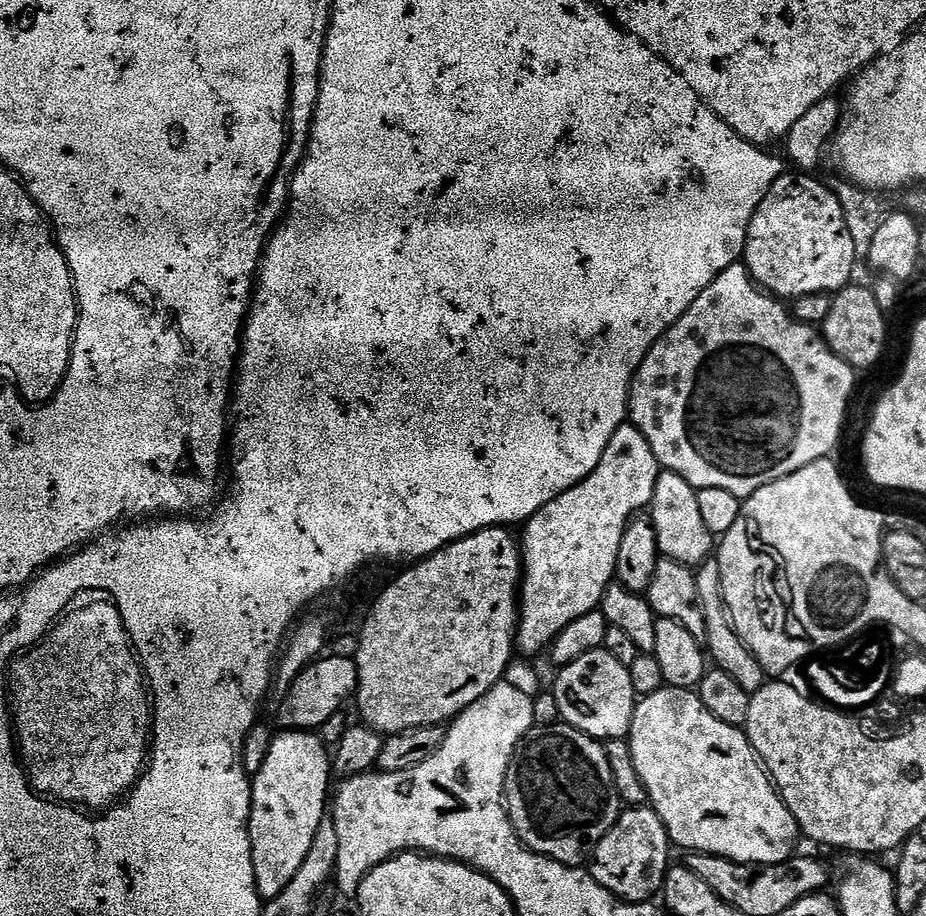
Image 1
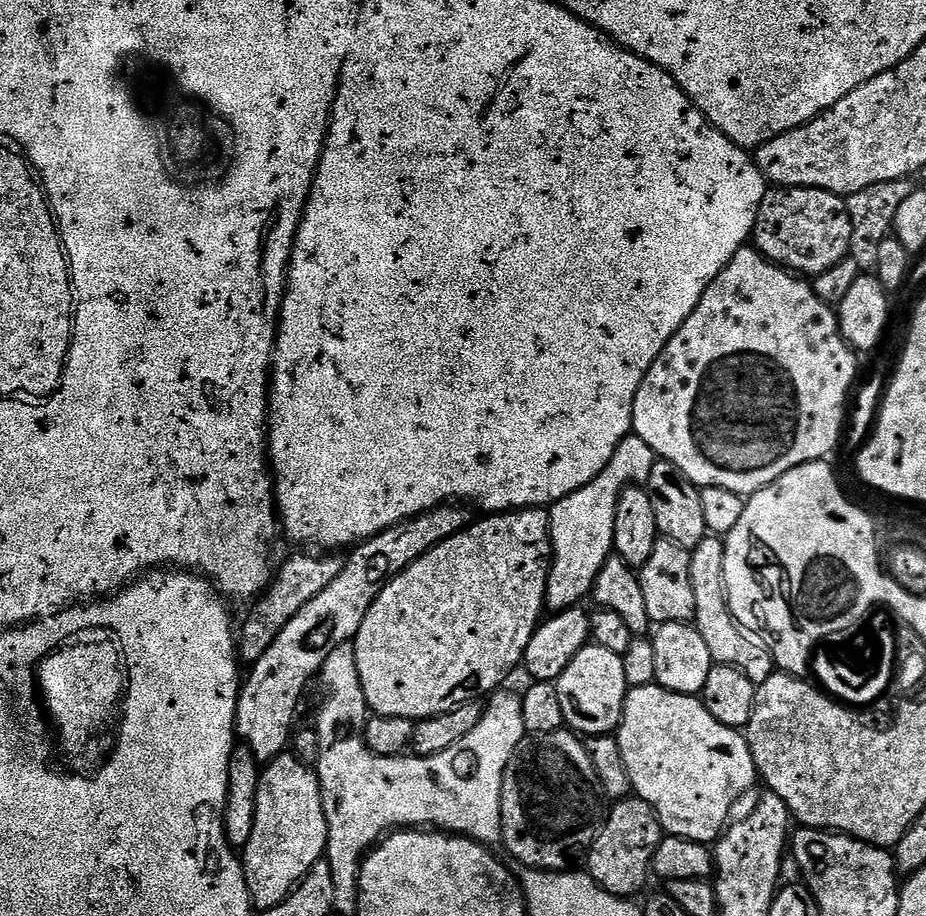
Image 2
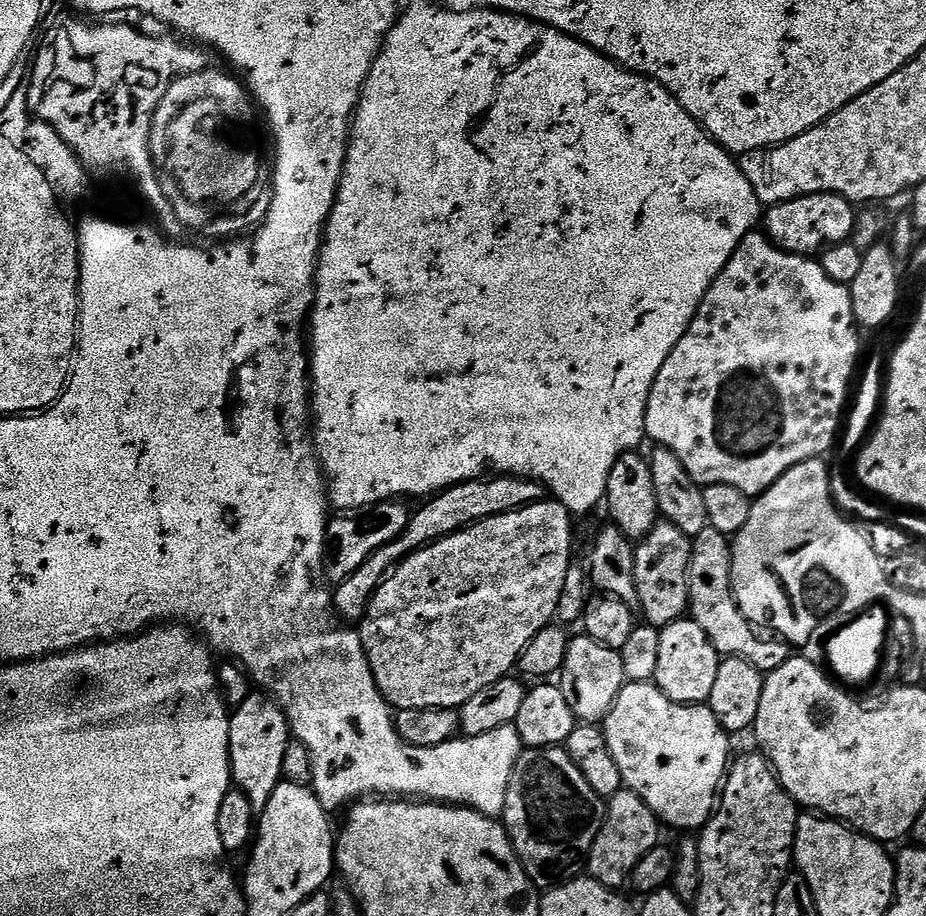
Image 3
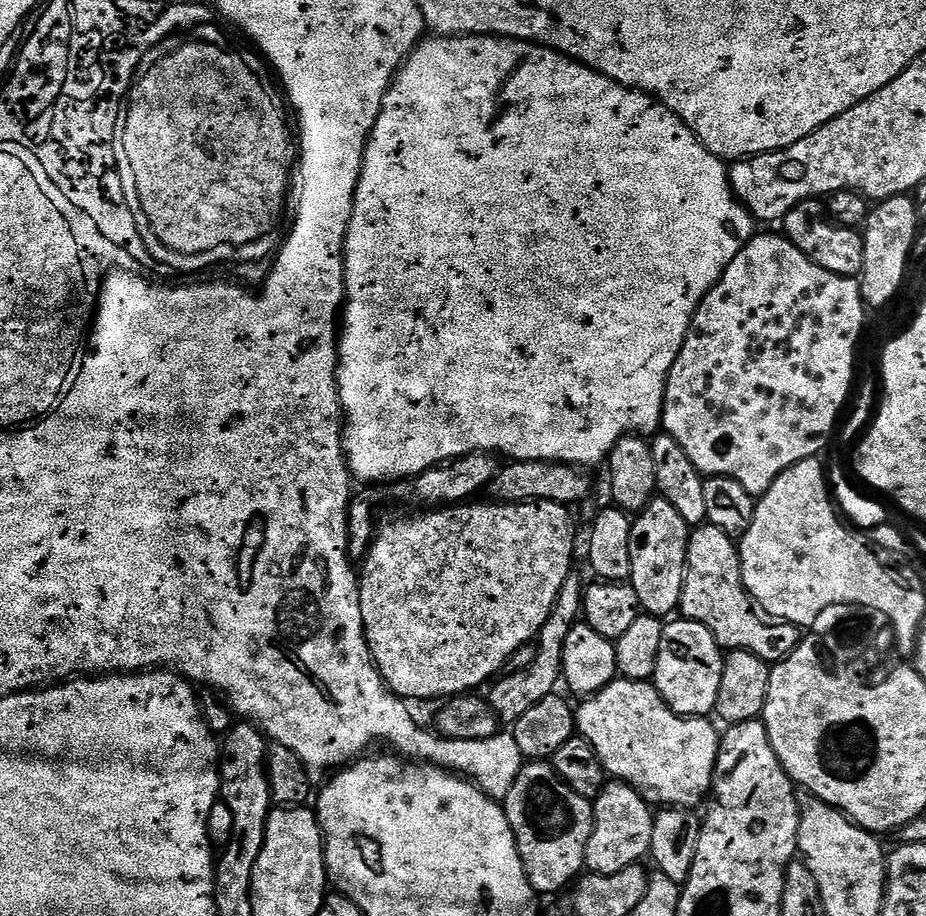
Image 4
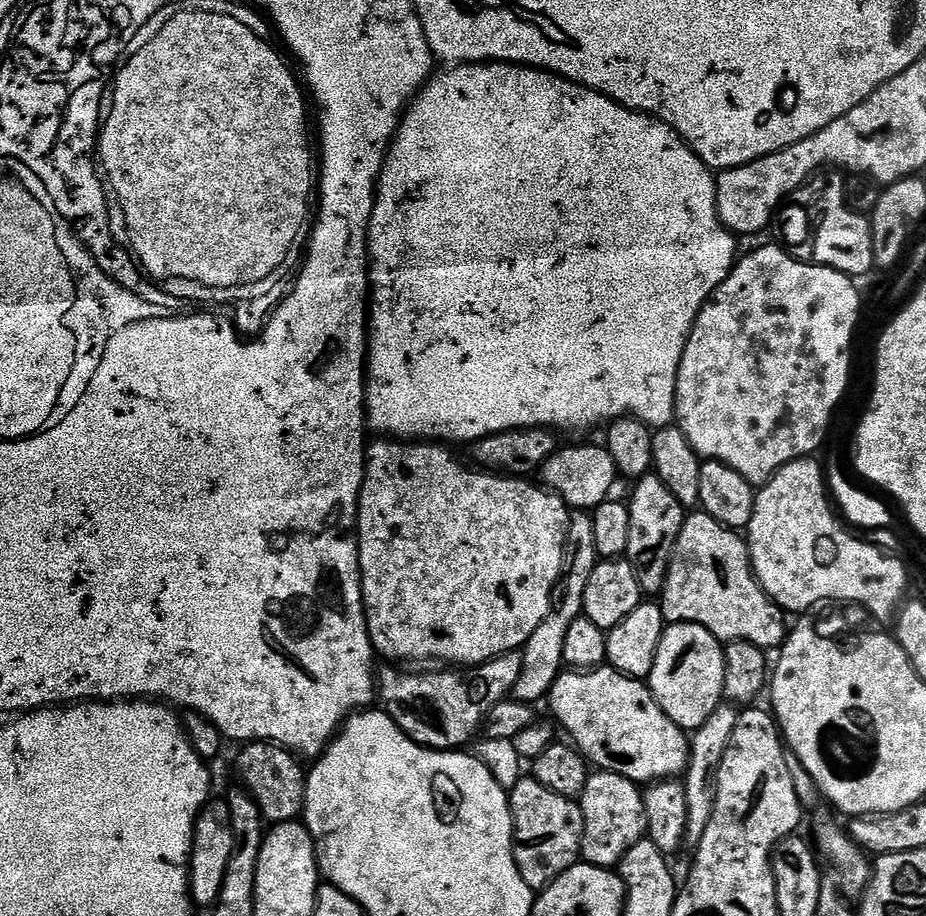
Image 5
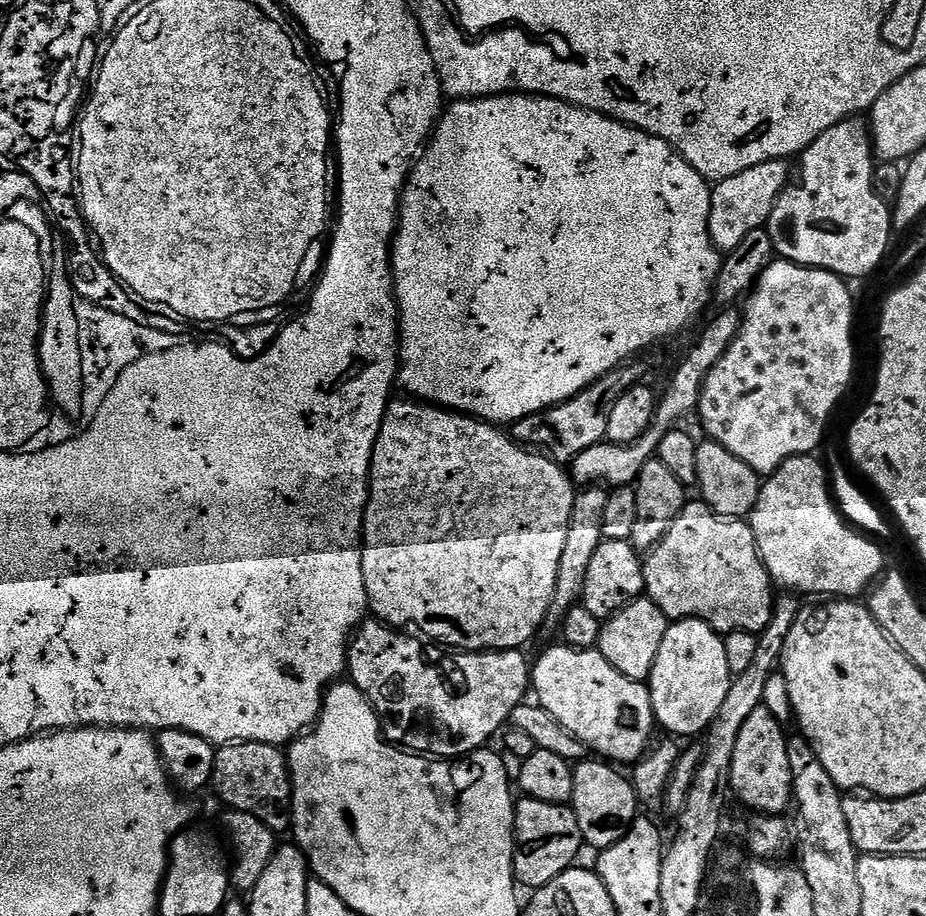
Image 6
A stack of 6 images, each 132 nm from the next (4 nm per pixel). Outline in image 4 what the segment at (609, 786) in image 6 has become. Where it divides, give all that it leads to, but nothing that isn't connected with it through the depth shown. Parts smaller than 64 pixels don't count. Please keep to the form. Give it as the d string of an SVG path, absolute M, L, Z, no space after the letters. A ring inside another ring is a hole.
M623 782L605 783L593 803L592 813L594 826L584 855L584 867L589 873L597 876L618 874L618 870L641 863L649 855L650 837L654 834L654 812L636 789Z

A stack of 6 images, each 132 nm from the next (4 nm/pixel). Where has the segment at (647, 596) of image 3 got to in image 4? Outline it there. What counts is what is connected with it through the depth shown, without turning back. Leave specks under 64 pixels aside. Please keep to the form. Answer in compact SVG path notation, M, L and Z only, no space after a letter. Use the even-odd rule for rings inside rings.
M653 498L641 512L635 513L630 530L630 583L634 594L638 594L641 609L647 615L668 618L679 609L684 575L688 569L688 539L692 534L693 529L686 522L686 518L682 518L682 514L678 514L678 510L674 510L674 506L670 506L670 502L662 498Z

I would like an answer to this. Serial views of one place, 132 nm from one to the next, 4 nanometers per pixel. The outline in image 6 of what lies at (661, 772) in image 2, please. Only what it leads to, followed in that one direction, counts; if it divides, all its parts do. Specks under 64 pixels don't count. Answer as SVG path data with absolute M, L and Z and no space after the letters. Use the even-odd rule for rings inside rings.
M548 648L540 656L540 661L533 663L530 668L530 688L540 707L545 708L570 734L574 734L597 757L617 765L635 765L641 756L649 751L653 743L652 728L657 727L656 715L652 709L652 694L648 691L647 683L626 678L598 650L582 648Z

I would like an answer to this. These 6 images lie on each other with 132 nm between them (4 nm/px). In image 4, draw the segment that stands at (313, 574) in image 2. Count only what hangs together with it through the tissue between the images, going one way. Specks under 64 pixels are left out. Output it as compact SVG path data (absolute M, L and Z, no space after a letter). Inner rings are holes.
M475 452L469 456L459 456L445 464L426 470L417 476L385 483L383 486L372 486L365 496L353 495L348 503L348 554L353 561L363 561L368 555L378 527L376 511L383 504L401 504L404 510L435 510L450 508L471 501L478 492L483 493L488 484L494 482L502 467L499 455L490 452Z

